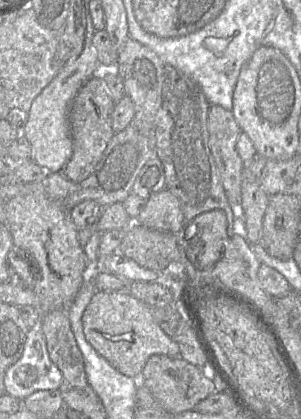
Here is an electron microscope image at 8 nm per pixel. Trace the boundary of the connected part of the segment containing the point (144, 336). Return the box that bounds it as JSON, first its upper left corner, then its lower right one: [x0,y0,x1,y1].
[82,291,179,378]

